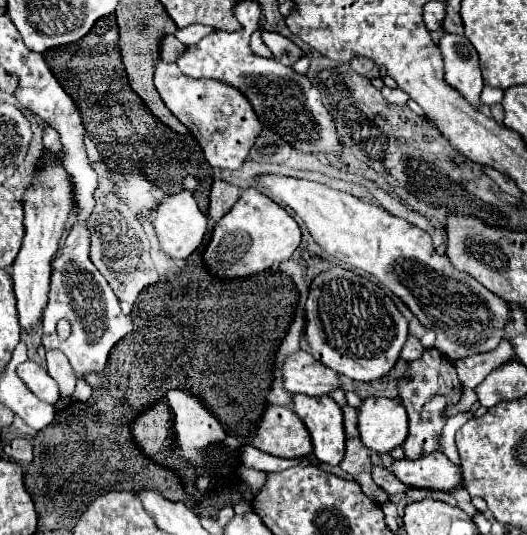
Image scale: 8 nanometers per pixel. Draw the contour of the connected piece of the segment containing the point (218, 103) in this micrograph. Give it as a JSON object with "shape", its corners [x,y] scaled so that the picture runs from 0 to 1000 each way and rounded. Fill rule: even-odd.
{"shape":[[[298,116],[294,123],[294,164],[302,168],[313,198],[374,258],[400,310],[435,314],[435,318],[457,314],[488,254],[495,250],[499,236],[491,232],[491,221],[484,217],[476,191],[450,164],[438,164],[419,150],[370,150],[347,142],[340,138],[336,120],[317,120],[317,116]],[[423,198],[438,198],[435,217],[423,213]]]}

